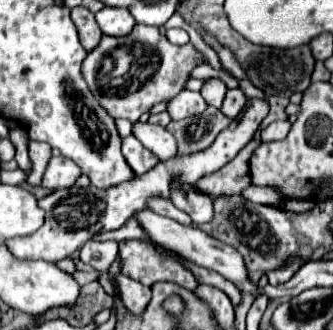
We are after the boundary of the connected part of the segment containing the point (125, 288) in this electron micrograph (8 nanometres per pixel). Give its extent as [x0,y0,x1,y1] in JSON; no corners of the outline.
[117,276,151,314]

